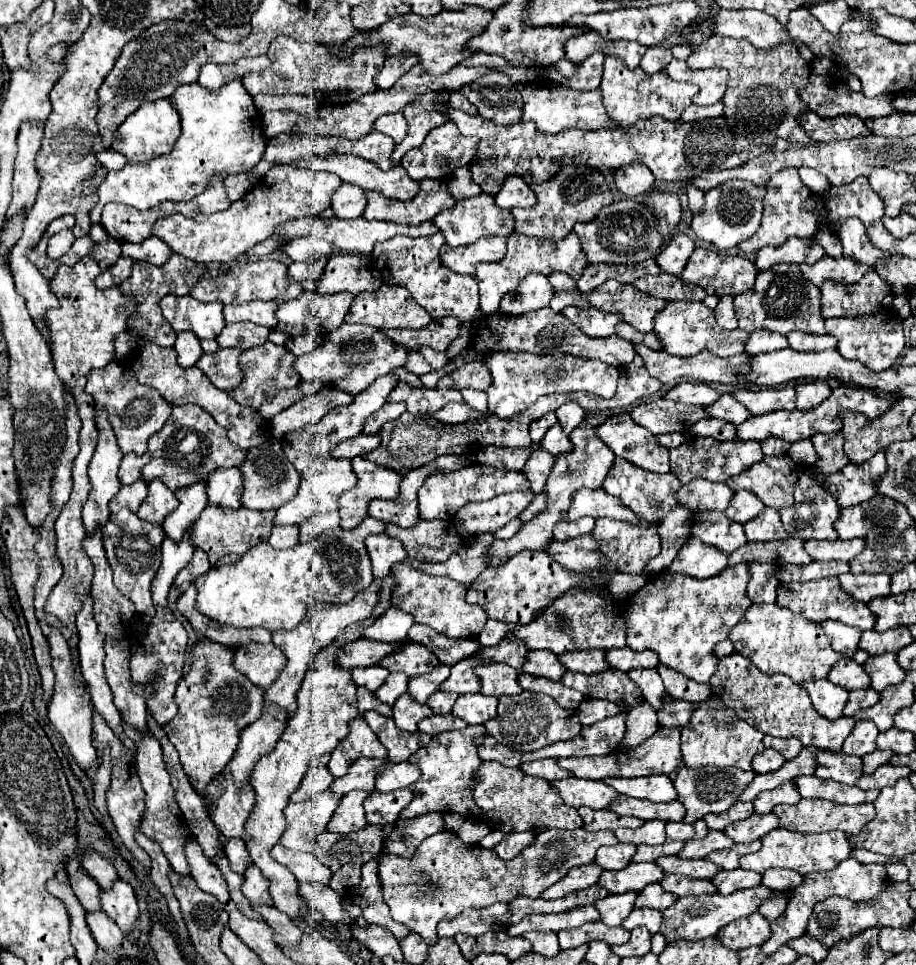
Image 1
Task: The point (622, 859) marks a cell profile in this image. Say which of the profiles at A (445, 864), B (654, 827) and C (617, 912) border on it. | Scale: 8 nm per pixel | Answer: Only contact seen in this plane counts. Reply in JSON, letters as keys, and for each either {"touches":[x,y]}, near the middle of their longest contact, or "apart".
{"A":{"touches":[599,848]},"B":{"touches":[627,842]},"C":"apart"}

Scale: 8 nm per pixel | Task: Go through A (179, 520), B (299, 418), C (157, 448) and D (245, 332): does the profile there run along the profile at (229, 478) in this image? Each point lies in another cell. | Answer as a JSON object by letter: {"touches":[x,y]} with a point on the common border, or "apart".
{"A":{"touches":[206,493]},"B":"apart","C":{"touches":[221,467]},"D":"apart"}

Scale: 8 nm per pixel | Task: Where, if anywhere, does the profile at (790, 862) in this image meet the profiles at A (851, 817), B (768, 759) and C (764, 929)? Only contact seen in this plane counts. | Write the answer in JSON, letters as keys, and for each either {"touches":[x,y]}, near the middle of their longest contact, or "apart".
{"A":{"touches":[813,832]},"B":"apart","C":"apart"}

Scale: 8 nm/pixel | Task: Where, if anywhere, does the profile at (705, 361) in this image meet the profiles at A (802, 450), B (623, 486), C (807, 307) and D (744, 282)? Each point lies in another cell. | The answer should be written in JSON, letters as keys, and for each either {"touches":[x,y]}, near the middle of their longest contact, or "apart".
{"A":"apart","B":"apart","C":"apart","D":"apart"}

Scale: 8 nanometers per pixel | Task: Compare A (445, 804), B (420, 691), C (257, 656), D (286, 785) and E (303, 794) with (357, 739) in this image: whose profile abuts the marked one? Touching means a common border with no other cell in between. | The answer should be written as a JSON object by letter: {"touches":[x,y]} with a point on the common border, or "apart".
{"A":"apart","B":"apart","C":"apart","D":{"touches":[346,734]},"E":{"touches":[328,768]}}

